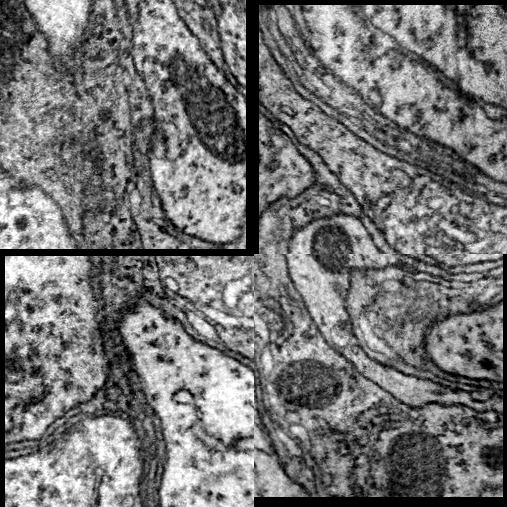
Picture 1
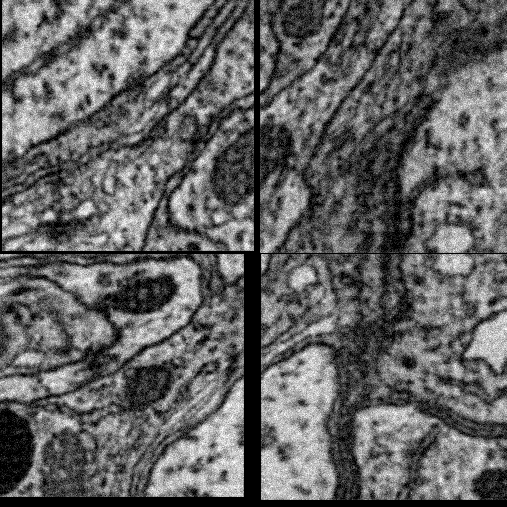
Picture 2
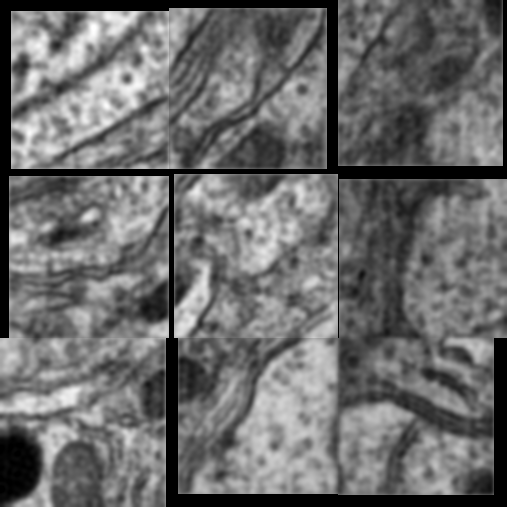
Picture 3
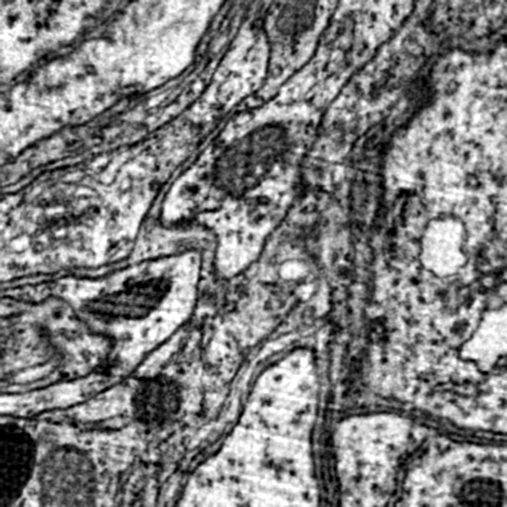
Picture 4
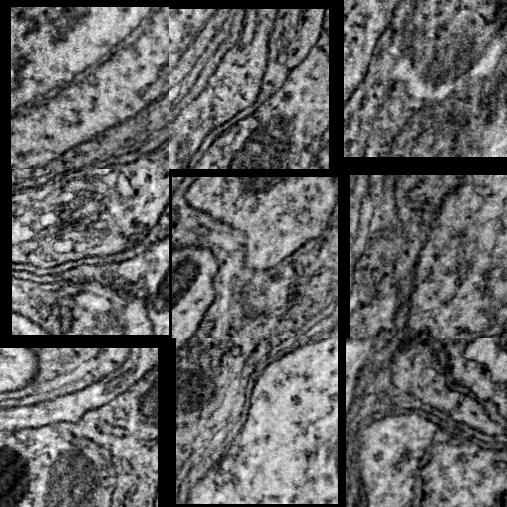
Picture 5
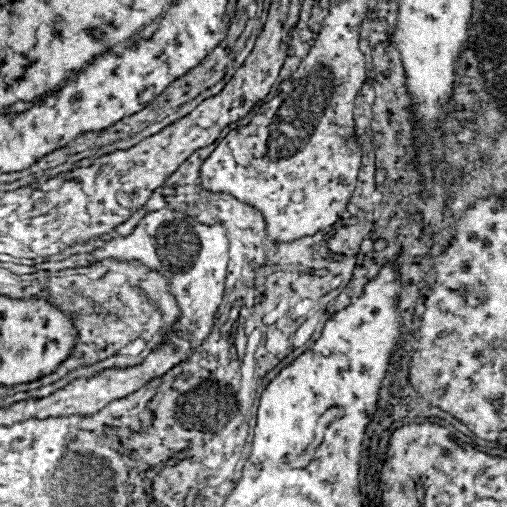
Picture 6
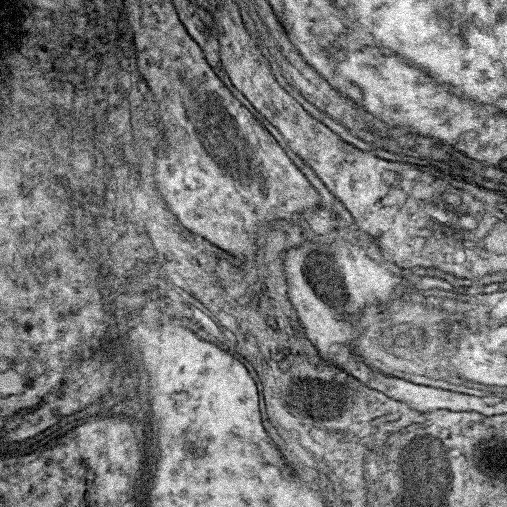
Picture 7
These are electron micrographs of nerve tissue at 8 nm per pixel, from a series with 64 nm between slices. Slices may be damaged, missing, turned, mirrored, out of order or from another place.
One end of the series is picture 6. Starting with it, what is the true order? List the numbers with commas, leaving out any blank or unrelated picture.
6, 1, 7, 5, 3, 2, 4

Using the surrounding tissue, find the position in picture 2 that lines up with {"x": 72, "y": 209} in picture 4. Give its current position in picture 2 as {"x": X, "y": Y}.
{"x": 74, "y": 213}

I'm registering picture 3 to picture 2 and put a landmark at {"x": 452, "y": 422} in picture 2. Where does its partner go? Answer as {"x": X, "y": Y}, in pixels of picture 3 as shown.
{"x": 432, "y": 416}

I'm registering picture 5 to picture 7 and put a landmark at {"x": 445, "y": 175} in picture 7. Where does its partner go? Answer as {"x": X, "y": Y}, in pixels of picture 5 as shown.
{"x": 72, "y": 174}

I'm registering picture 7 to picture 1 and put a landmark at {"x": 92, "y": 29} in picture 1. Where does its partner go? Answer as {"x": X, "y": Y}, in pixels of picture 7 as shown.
{"x": 91, "y": 29}

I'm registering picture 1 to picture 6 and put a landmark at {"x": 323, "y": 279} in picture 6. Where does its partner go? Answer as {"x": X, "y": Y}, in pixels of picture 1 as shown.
{"x": 185, "y": 282}

